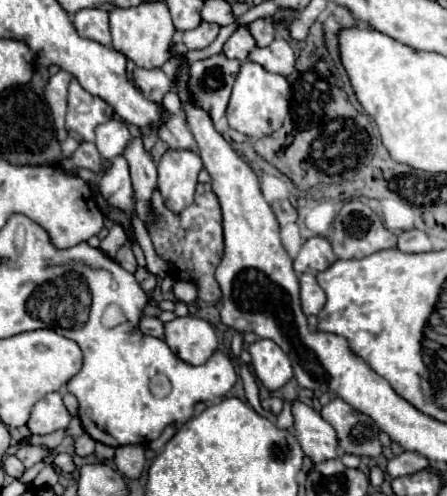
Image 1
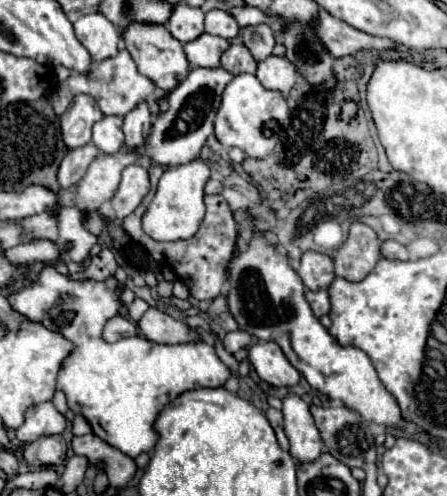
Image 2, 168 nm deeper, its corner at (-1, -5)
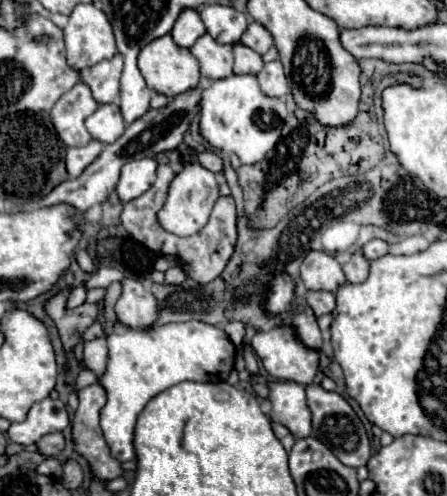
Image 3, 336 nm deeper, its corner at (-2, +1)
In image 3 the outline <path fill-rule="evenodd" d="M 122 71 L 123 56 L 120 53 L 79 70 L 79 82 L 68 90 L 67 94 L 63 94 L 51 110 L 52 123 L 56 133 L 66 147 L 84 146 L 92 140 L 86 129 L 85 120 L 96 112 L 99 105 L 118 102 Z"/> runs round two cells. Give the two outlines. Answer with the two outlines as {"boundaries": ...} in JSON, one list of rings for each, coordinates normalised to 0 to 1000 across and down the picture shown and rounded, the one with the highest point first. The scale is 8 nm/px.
{"boundaries":[[[[260,107],[251,117],[177,141],[177,163],[201,175],[221,212],[248,210],[264,206],[273,143],[275,113]]],[[[181,163],[141,190],[114,222],[125,268],[148,296],[188,294],[206,282],[190,242],[215,226],[215,206],[201,175]]]]}

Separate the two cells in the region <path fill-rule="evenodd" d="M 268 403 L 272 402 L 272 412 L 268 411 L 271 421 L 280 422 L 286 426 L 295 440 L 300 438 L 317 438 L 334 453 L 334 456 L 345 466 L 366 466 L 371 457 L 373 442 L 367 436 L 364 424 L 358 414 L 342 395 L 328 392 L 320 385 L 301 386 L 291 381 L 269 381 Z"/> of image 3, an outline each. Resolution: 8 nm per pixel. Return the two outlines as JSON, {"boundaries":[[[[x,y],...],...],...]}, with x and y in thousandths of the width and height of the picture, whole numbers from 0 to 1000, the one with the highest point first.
{"boundaries":[[[[602,768],[600,813],[609,810],[606,849],[640,859],[660,887],[698,875],[698,831],[689,823],[682,778],[651,768]]],[[[694,774],[682,780],[689,823],[698,831],[698,881],[709,883],[747,913],[747,919],[772,940],[819,940],[830,921],[834,891],[821,879],[814,855],[801,835],[765,796],[734,790],[716,776]]]]}

